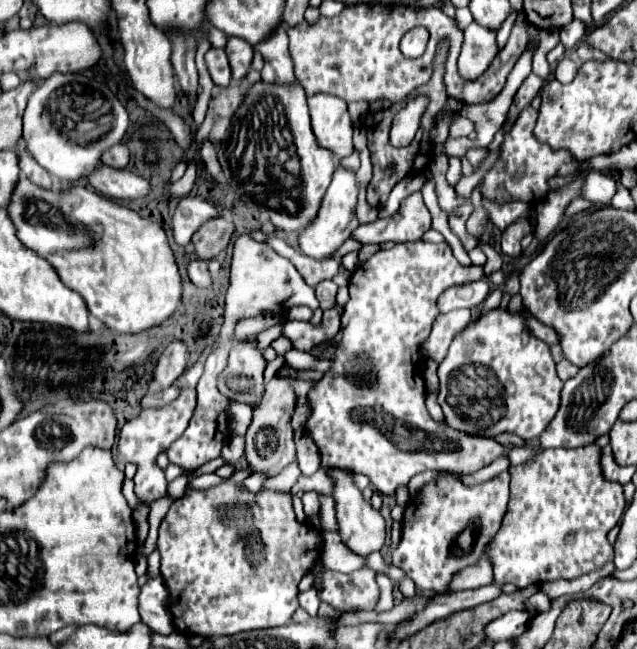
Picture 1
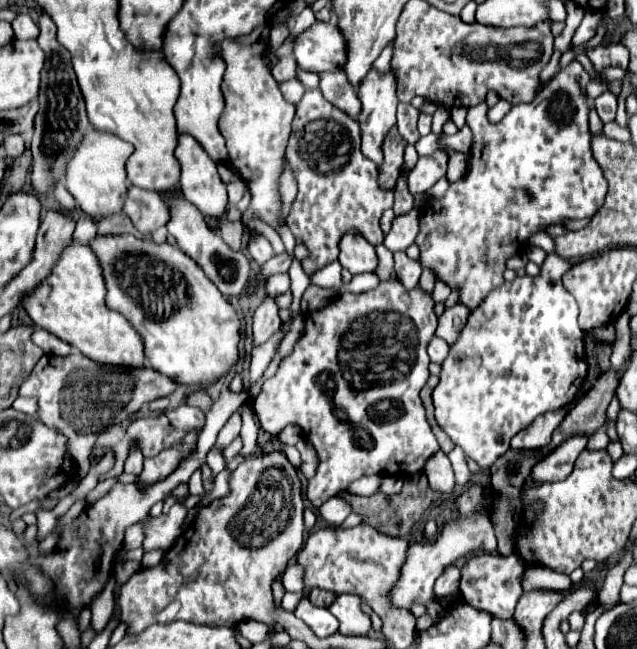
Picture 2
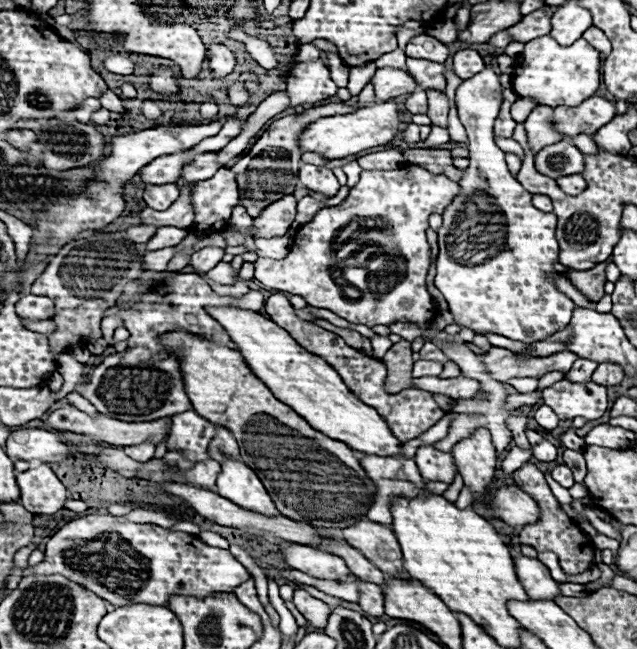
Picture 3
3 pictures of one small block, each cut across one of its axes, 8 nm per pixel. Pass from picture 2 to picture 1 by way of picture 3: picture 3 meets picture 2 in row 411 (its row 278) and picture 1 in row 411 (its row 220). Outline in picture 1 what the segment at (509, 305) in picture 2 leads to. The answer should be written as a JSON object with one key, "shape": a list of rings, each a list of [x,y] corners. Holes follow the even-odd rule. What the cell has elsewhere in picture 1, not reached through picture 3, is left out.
{"shape":[[[494,308],[490,312],[484,312],[476,322],[468,324],[452,342],[446,358],[440,362],[438,366],[438,378],[440,378],[440,394],[438,394],[438,404],[442,406],[444,410],[444,416],[446,416],[446,422],[448,426],[454,426],[454,430],[460,430],[460,432],[466,432],[470,436],[488,436],[488,438],[494,438],[496,434],[502,434],[502,432],[512,432],[520,438],[524,438],[526,442],[532,442],[540,436],[540,432],[544,432],[544,428],[550,424],[550,420],[554,418],[554,414],[558,412],[558,404],[560,404],[560,390],[564,386],[564,382],[558,378],[556,374],[556,362],[552,360],[552,352],[550,352],[550,346],[542,340],[538,340],[526,326],[526,318],[520,314],[520,312],[510,312],[508,308]]]}

